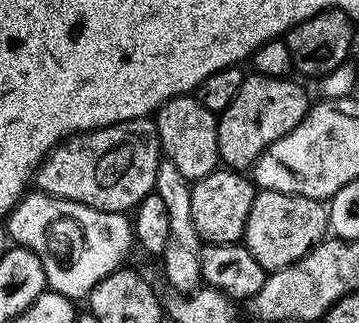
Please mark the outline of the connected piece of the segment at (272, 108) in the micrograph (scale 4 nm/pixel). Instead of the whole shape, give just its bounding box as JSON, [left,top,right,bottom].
[218,73,312,169]

